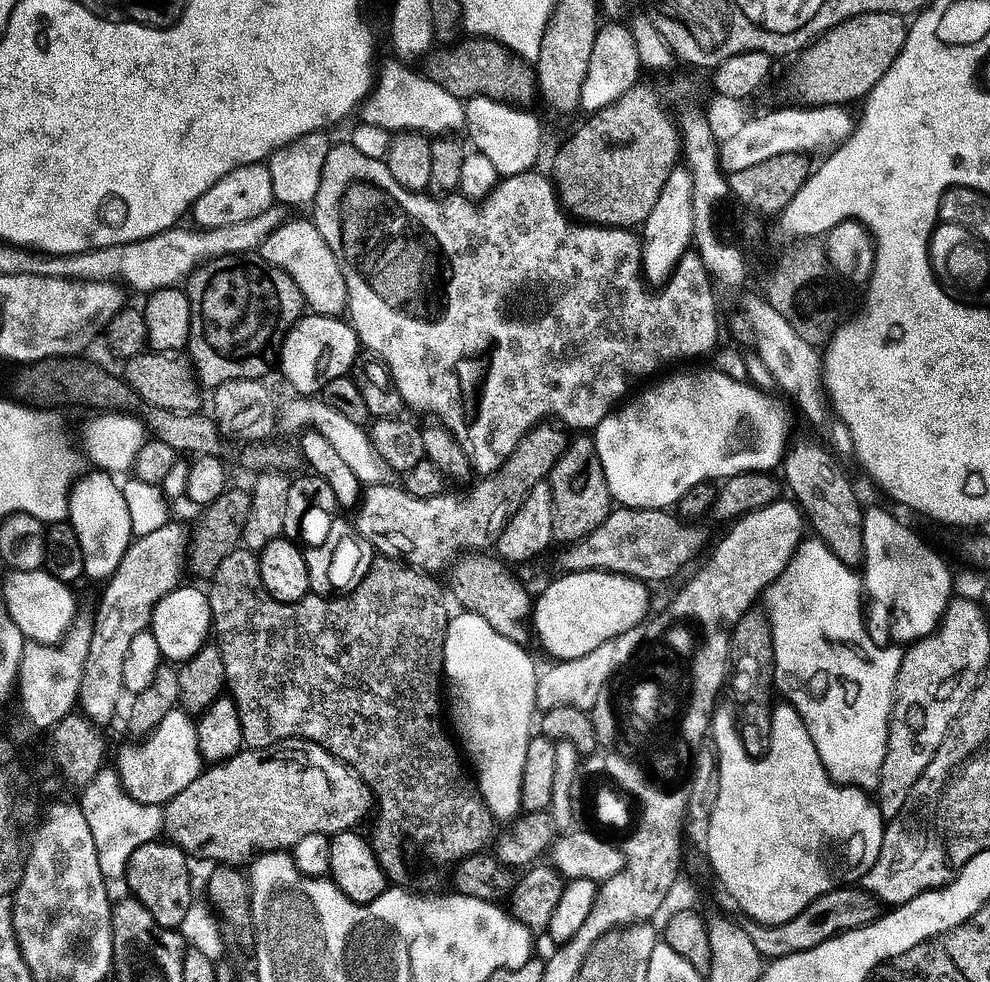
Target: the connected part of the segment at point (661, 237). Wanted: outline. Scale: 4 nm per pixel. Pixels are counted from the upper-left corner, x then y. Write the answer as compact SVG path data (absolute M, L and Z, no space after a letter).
M678 167L668 178L658 204L652 210L650 218L642 226L642 243L644 246L644 275L645 279L654 286L667 283L674 273L680 260L693 247L694 228L694 182L690 171Z

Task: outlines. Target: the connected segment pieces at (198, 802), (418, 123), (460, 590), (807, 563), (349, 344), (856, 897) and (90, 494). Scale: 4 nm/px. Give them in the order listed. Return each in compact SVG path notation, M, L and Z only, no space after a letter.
M286 739L282 743L265 749L245 749L227 762L221 762L217 765L211 765L202 772L198 779L182 790L181 794L176 795L168 804L163 807L163 837L169 843L179 846L187 853L190 858L202 858L210 860L212 864L227 864L231 867L241 867L243 863L249 863L254 857L262 853L289 851L295 849L304 839L312 836L333 836L344 832L355 831L366 819L371 810L373 813L375 807L375 796L372 789L364 783L359 775L342 762L336 755L330 754L326 748L310 742L306 739Z
M390 58L379 69L372 95L361 105L360 115L370 126L391 134L422 133L432 138L444 138L463 133L468 125L465 103L452 96L444 86L432 82L427 75L414 72L413 67Z
M472 554L461 559L453 569L452 586L457 600L465 611L484 617L498 634L514 641L521 641L525 626L534 614L534 598L515 578L509 565L490 554Z
M808 538L797 550L787 570L768 589L766 615L772 624L774 638L775 687L779 693L783 692L783 699L798 710L831 780L844 787L874 792L880 787L882 765L886 760L896 679L904 652L895 645L882 646L872 641L864 626L860 594L861 577L844 565L823 540Z
M308 314L292 328L291 334L284 340L284 345L278 356L278 359L280 359L280 364L278 360L278 366L279 369L281 366L285 378L297 391L297 395L312 398L323 393L324 388L330 382L349 375L358 360L359 352L362 352L362 345L351 323L339 317Z
M836 886L790 922L753 927L752 941L754 946L758 946L758 954L763 956L765 961L781 960L790 954L814 950L814 946L822 946L822 942L830 942L843 932L853 932L870 926L880 919L881 915L882 905L876 897L856 886Z
M85 475L75 485L69 502L70 523L78 534L78 542L82 542L82 554L86 558L85 577L90 581L107 582L119 568L123 556L134 540L130 511L119 483L111 475Z

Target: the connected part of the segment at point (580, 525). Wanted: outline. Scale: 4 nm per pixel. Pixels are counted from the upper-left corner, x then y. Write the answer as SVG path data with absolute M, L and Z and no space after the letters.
M580 436L576 439L578 440L572 446L569 445L565 449L565 454L556 464L550 477L555 498L554 542L562 543L562 546L571 546L592 535L614 510L614 497L610 491L602 463L596 453L595 439L590 436Z

